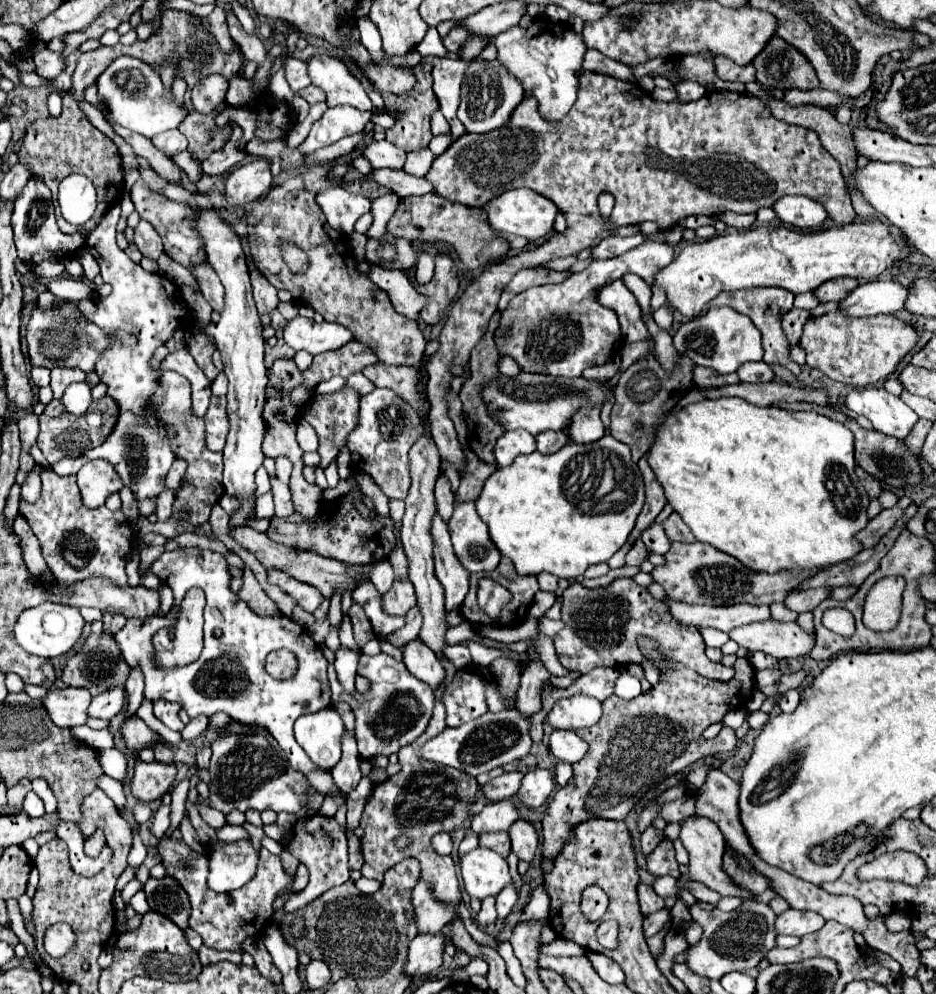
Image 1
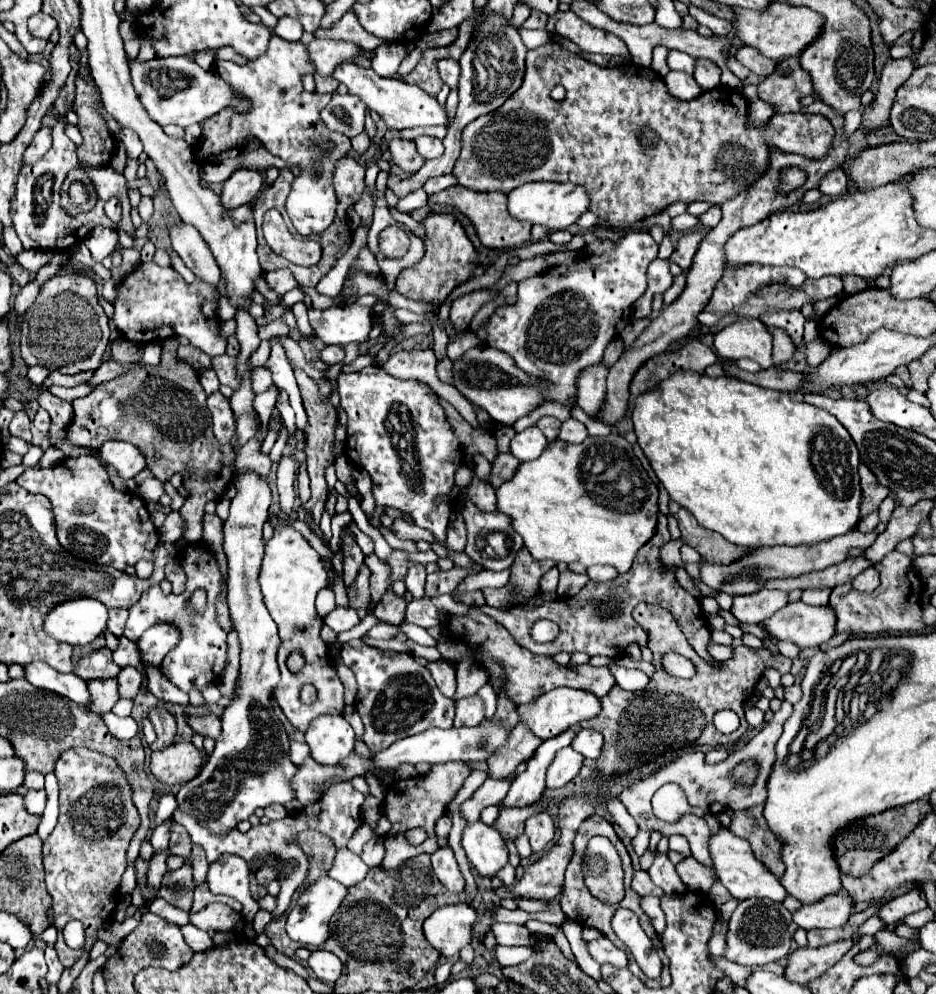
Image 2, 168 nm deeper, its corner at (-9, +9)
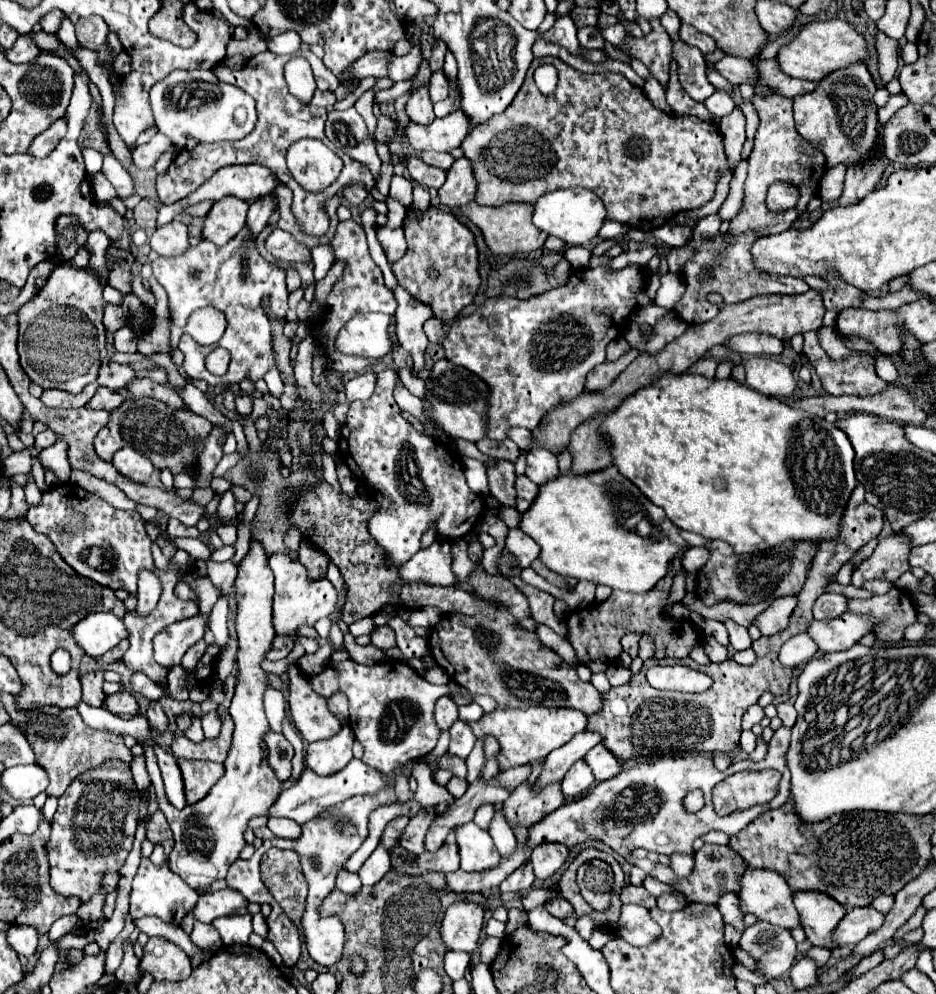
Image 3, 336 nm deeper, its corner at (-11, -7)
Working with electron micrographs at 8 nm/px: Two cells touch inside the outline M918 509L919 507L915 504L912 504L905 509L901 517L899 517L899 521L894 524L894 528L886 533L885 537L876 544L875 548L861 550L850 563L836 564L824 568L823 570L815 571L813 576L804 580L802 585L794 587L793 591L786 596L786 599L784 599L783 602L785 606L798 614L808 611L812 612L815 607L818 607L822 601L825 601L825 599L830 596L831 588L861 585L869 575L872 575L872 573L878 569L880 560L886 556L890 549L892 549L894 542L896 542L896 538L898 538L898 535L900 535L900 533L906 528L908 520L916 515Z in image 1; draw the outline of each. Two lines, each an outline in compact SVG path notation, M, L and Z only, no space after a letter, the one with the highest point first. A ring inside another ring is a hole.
M915 504L905 509L901 517L899 517L899 521L894 524L894 528L886 533L885 537L876 544L875 548L861 550L850 563L836 564L823 570L815 571L815 574L804 580L804 583L797 586L797 589L861 585L869 575L872 575L878 569L880 560L892 549L896 538L906 528L908 520L916 515L918 509L919 507Z
M831 588L797 589L786 596L784 604L788 609L800 614L813 611L822 601L830 596Z

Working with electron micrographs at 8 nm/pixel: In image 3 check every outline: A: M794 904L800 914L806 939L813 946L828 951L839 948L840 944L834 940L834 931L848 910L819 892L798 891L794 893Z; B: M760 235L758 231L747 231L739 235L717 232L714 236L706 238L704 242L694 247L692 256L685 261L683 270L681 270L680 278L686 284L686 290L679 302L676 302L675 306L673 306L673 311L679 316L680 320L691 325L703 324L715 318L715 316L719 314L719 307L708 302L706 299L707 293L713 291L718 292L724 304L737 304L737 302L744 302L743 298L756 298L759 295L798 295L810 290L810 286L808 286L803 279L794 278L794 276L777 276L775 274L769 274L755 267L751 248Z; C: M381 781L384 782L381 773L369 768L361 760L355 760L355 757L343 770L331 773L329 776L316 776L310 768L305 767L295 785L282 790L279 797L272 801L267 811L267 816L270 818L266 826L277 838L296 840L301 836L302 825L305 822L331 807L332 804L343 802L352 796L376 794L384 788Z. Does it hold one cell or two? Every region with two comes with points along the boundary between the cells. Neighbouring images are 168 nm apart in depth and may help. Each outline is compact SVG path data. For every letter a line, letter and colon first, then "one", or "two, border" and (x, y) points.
A: one
B: one
C: two, border (270, 818), (274, 816), (289, 818), (301, 825)

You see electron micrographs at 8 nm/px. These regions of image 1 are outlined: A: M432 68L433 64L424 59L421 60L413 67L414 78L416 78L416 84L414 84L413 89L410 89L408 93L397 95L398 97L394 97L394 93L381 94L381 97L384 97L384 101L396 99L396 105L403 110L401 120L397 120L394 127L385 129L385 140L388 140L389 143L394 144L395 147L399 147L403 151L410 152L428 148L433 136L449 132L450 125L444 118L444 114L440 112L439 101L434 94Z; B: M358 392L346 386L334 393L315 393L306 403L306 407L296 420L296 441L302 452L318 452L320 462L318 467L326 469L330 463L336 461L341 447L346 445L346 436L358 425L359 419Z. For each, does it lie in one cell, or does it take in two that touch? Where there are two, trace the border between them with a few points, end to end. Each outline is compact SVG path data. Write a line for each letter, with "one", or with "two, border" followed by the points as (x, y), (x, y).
A: two, border (438, 110), (436, 109), (429, 117), (430, 130), (433, 135)
B: two, border (301, 417), (313, 429), (317, 437), (317, 450)

